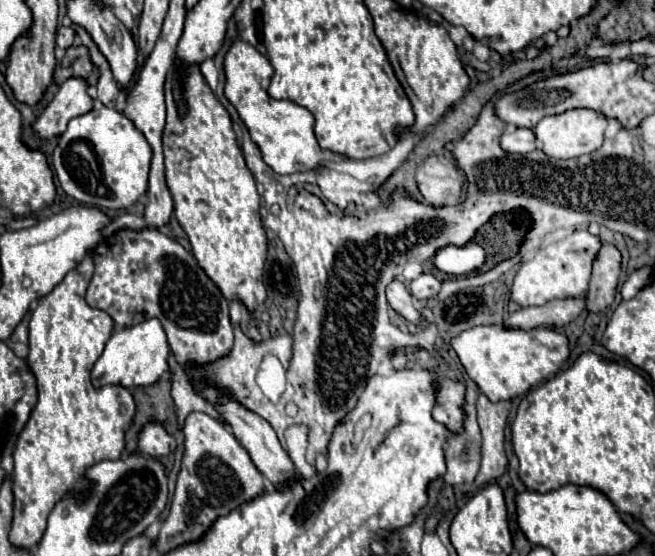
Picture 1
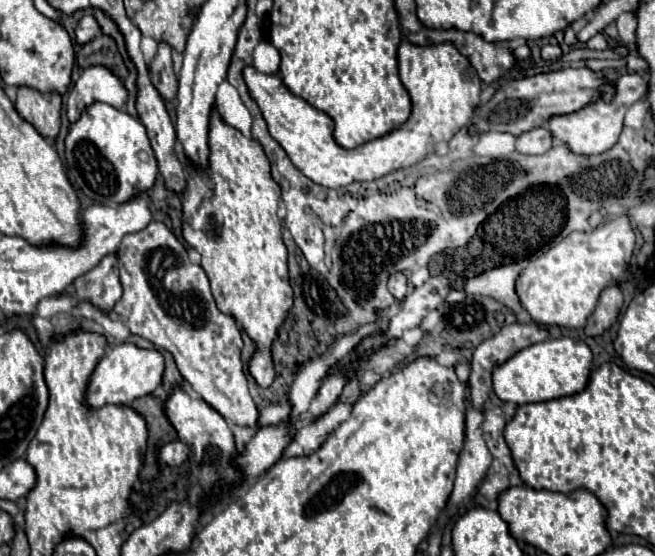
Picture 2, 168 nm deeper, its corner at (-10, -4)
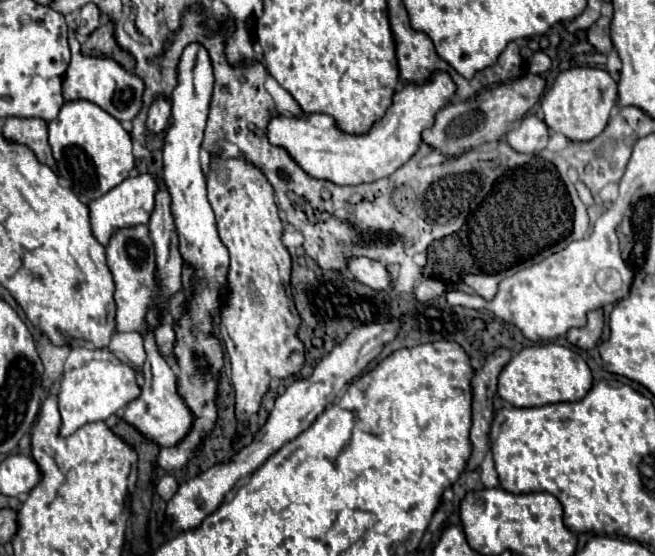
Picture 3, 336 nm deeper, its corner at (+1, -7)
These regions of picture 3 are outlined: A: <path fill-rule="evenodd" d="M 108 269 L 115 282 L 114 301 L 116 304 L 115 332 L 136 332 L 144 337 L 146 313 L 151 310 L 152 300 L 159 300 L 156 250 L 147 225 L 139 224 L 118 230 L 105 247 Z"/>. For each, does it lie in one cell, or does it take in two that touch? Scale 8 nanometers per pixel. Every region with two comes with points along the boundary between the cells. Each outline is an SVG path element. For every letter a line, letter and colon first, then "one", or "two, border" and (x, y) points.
A: one

